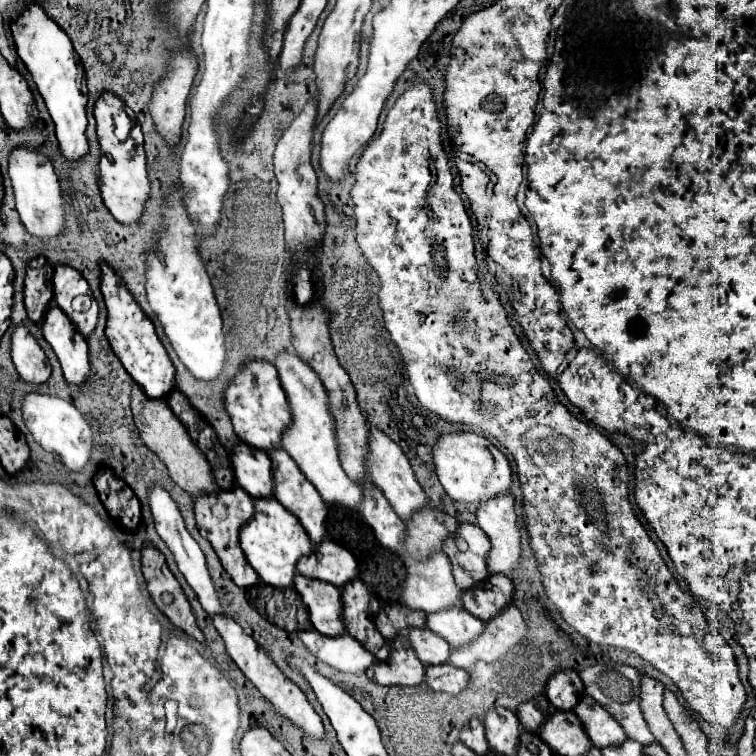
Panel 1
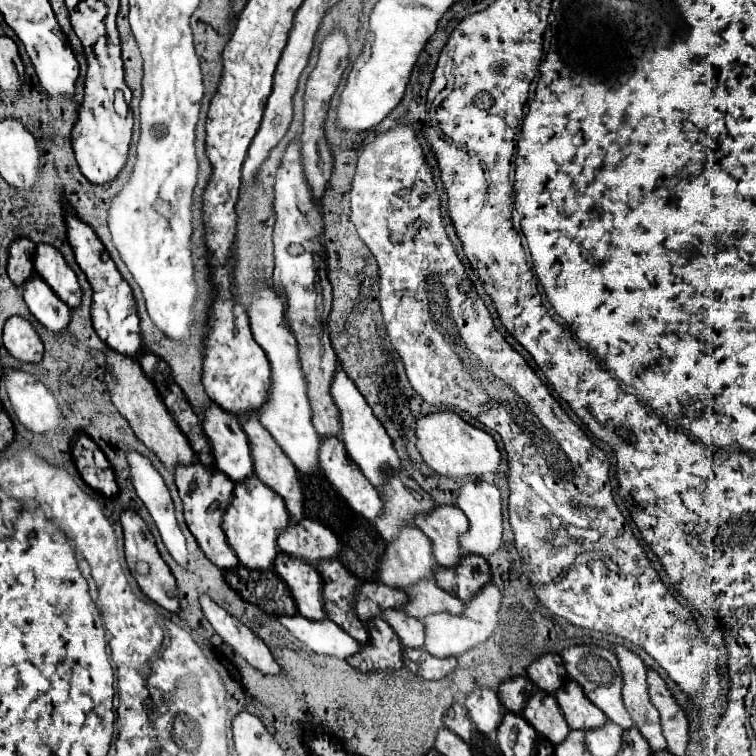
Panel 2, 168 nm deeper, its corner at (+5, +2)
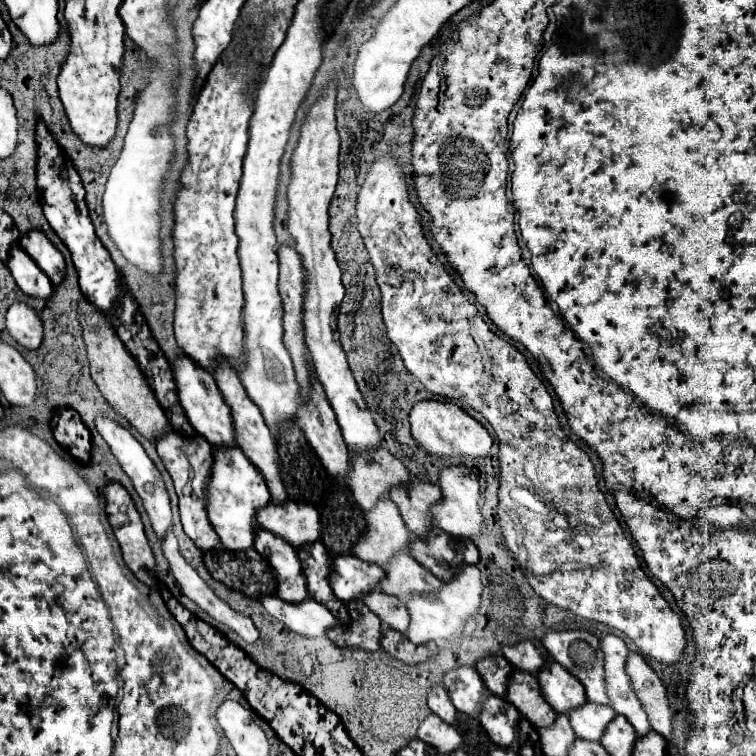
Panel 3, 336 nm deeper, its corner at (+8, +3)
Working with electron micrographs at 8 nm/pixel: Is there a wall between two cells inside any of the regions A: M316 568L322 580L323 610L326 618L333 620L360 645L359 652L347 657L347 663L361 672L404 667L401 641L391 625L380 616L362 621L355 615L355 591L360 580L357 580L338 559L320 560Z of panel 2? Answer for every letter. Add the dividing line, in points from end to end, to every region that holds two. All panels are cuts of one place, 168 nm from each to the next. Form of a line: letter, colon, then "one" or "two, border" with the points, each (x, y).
A: two, border (364, 621), (368, 638), (360, 645)

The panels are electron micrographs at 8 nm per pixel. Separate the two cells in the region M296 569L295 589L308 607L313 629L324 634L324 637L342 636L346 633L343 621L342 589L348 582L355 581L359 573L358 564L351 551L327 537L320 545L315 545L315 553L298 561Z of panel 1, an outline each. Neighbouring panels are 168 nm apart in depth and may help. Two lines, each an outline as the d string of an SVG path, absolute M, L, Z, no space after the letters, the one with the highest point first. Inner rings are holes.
M329 537L320 545L315 545L315 553L299 560L296 569L301 576L313 581L328 582L340 589L344 589L348 582L355 581L359 573L351 551Z
M300 573L295 576L294 584L300 598L308 607L313 629L330 638L346 633L342 589L328 582L313 581Z

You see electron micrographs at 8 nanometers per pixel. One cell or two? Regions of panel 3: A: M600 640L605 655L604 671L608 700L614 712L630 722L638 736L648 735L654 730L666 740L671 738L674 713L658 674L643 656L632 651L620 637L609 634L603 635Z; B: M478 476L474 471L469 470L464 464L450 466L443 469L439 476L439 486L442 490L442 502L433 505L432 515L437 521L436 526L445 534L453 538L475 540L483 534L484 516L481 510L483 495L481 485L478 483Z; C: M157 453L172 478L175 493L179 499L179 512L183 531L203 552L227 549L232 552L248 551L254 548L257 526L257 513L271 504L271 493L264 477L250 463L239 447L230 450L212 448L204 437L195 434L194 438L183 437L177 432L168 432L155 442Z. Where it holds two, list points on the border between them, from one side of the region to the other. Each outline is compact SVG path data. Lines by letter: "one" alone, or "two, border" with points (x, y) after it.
A: two, border (631, 650), (625, 660), (625, 672), (653, 729)
B: one
C: two, border (213, 448), (211, 473), (205, 490), (205, 509), (209, 523), (217, 534), (222, 548)

